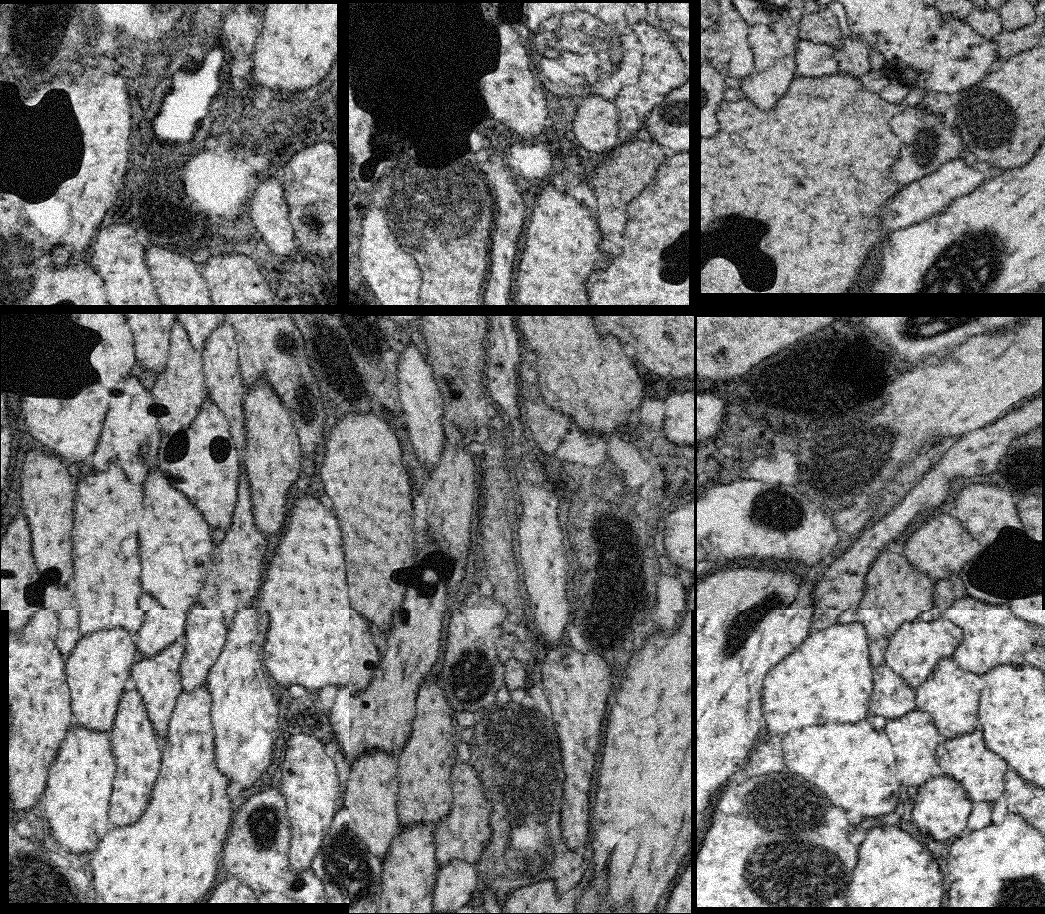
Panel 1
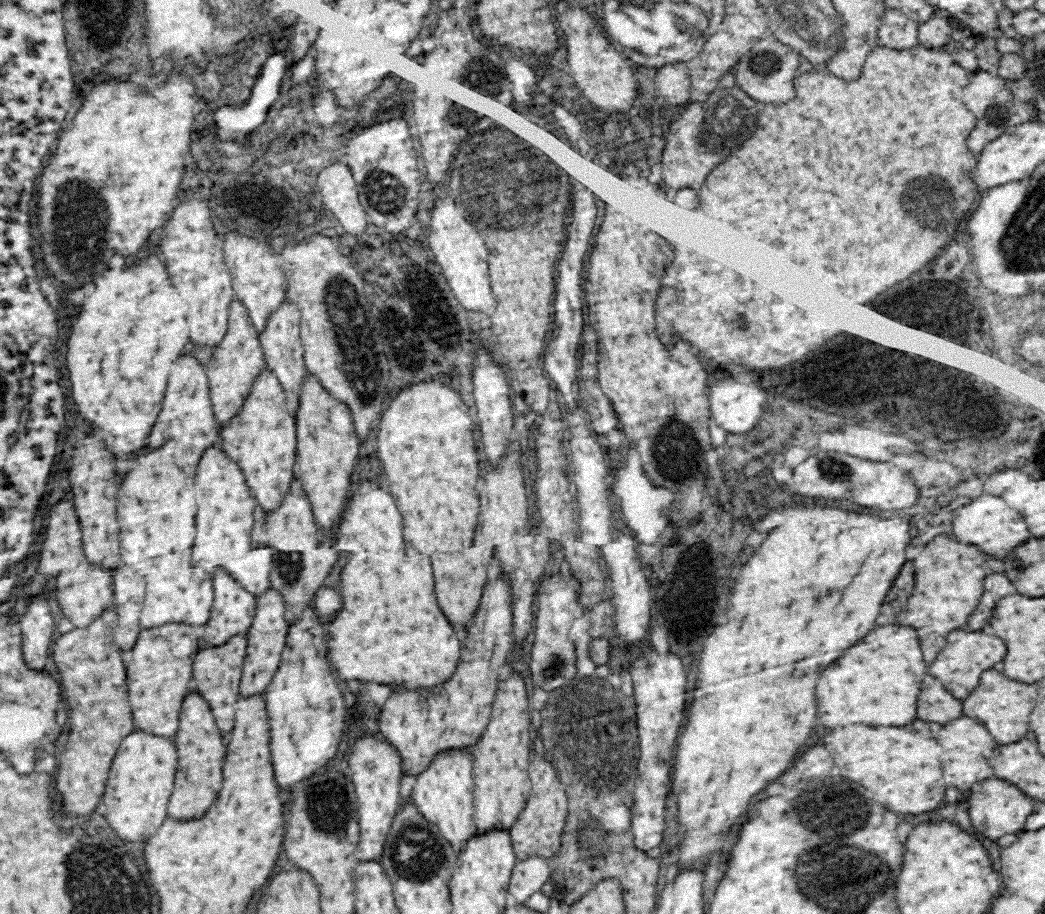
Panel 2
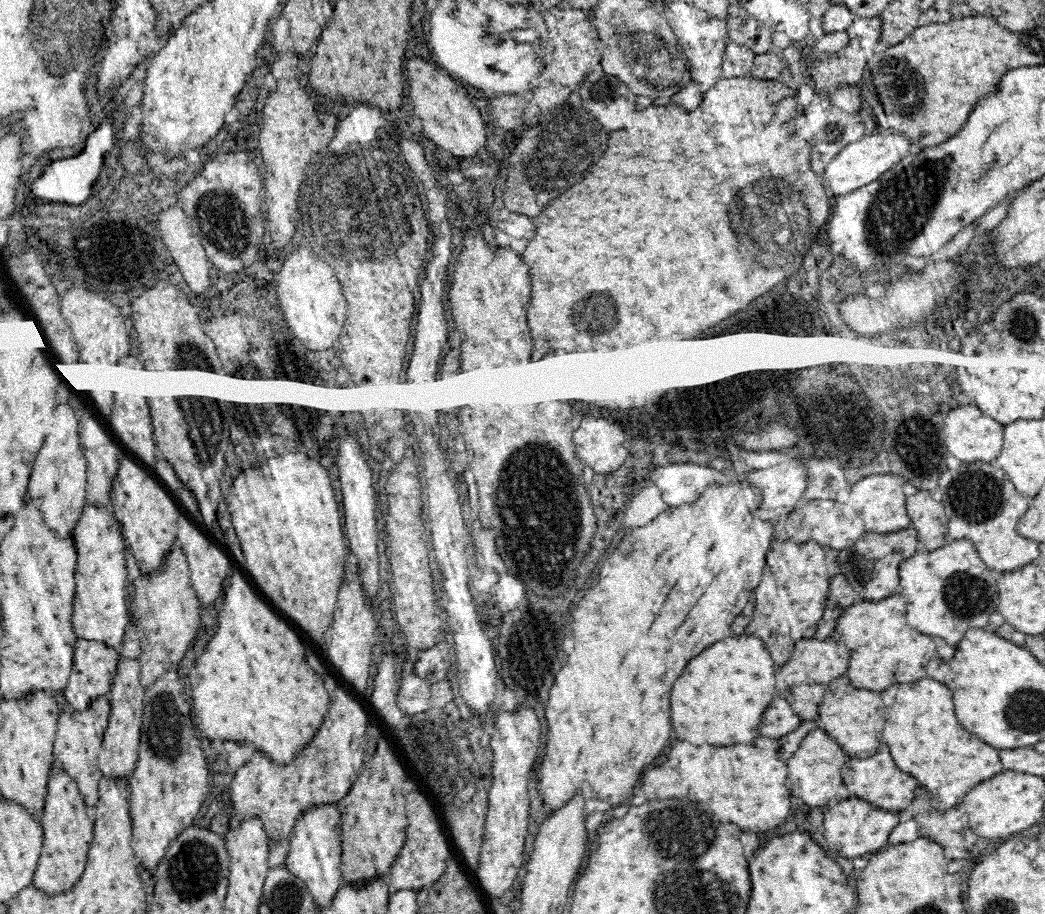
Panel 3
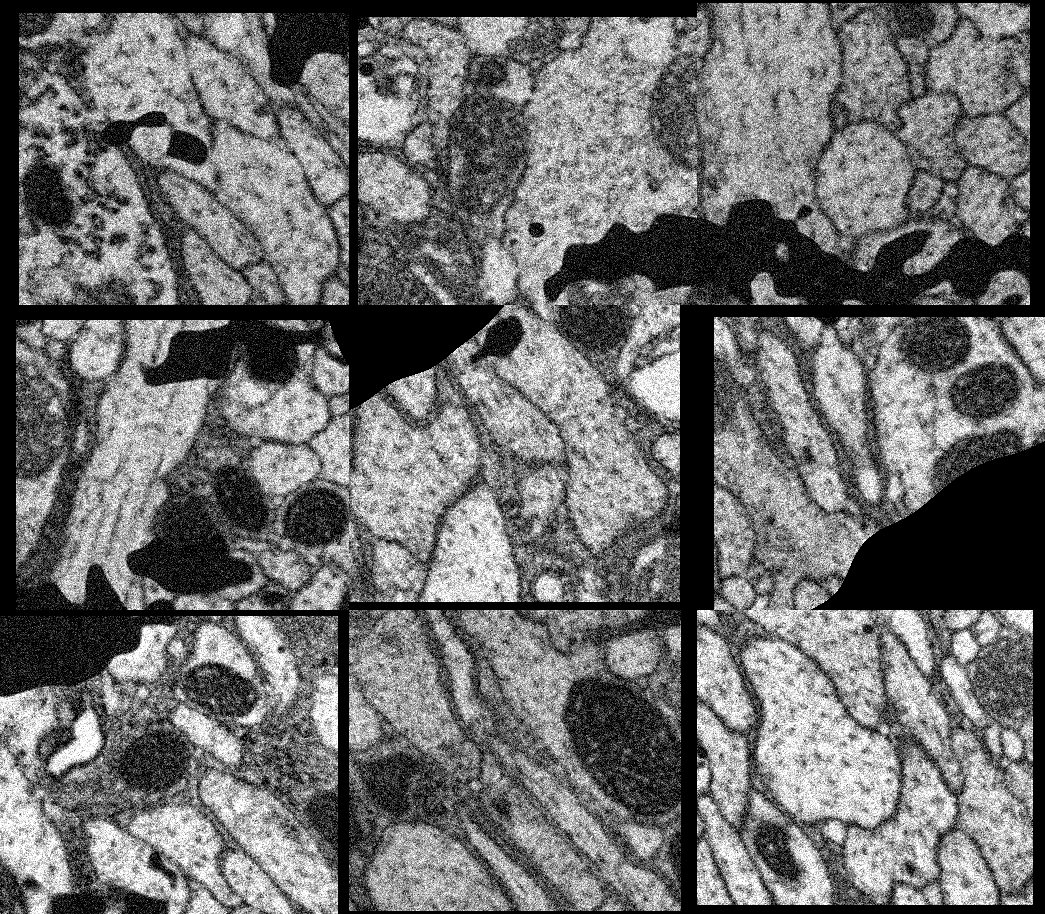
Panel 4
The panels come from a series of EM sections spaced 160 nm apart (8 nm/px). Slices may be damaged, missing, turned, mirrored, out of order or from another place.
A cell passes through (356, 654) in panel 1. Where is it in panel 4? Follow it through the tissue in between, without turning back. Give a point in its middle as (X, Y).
(816, 759)

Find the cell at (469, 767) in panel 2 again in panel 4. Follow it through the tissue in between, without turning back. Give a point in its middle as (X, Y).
(969, 888)

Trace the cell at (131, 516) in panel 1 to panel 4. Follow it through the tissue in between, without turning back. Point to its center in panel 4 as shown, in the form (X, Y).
(261, 181)

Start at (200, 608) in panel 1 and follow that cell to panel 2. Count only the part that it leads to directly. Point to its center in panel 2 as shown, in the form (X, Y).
(267, 635)

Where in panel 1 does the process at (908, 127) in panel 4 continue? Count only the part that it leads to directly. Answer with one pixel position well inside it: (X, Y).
(915, 650)

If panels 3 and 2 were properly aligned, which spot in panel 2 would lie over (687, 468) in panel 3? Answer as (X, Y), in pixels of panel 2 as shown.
(821, 444)

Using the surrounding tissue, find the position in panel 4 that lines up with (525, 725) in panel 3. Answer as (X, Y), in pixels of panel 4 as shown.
(755, 326)

